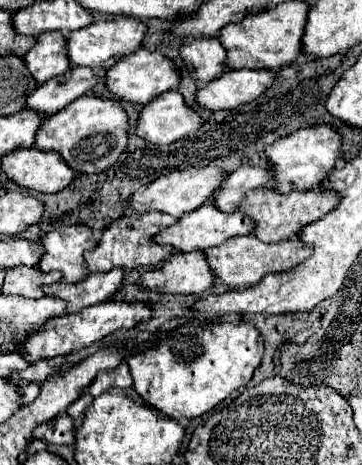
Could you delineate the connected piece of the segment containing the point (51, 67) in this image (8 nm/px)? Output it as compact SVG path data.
M46 31L38 35L38 43L24 55L26 67L38 83L62 75L70 69L70 59L66 57L66 37L60 31Z

